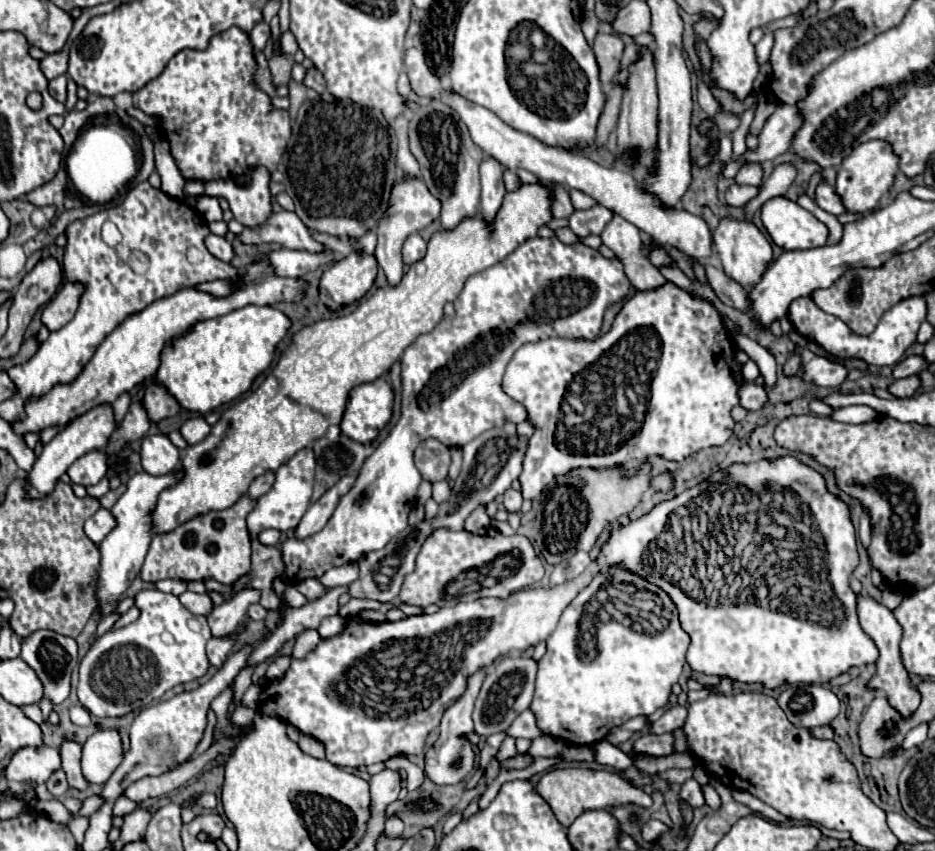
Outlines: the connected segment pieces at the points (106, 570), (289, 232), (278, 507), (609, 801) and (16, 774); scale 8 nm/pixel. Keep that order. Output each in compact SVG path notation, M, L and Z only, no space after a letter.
M145 471L137 473L129 479L127 491L111 507L111 515L115 517L117 525L99 545L101 563L99 563L99 577L97 577L97 589L95 589L95 597L97 597L95 613L99 613L101 617L107 617L117 609L121 595L129 589L131 581L141 571L141 565L145 561L145 555L147 555L147 549L149 549L149 543L151 543L149 511L153 511L153 507L157 503L157 495L165 487L171 487L175 481L177 481L177 471L161 475L161 477L153 477Z
M291 211L275 213L259 227L243 227L243 231L237 235L237 239L245 245L279 243L287 249L297 249L297 251L309 251L309 253L325 251L325 245L317 243L309 235L303 221Z
M311 447L297 451L287 463L283 463L277 469L273 487L261 499L257 499L255 509L247 515L247 527L249 527L251 539L257 539L257 535L263 529L289 531L289 529L297 527L297 523L305 515L309 501L311 501L311 495L313 495L313 473L315 473L315 457L313 457Z
M583 767L551 769L537 783L537 793L549 803L555 817L565 827L569 827L583 811L619 807L619 805L627 805L627 803L633 803L633 805L653 803L651 797L643 789L635 789L633 785L623 781L617 773L613 773L613 771L593 771L593 769L583 769Z
M41 745L41 747L23 747L19 749L5 773L9 781L41 785L45 783L57 769L61 769L61 753L57 747Z

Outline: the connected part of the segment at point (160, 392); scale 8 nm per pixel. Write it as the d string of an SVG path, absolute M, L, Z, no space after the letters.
M157 383L145 389L143 399L145 399L145 409L149 411L151 421L161 421L161 419L173 417L181 409L177 399L163 385L157 385Z

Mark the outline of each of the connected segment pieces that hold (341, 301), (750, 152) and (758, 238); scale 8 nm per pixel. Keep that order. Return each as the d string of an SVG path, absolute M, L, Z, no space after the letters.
M351 253L349 257L333 263L321 277L319 295L327 309L337 311L361 299L375 281L377 261L367 253Z
M781 103L777 111L767 119L765 127L761 129L757 137L757 147L755 149L745 149L741 157L735 161L725 163L721 177L733 179L737 171L745 163L763 163L767 159L775 159L783 153L789 151L789 139L793 139L793 131L797 131L797 111L793 111L793 105Z
M723 217L717 229L713 231L713 243L715 243L715 253L723 265L723 271L743 287L753 287L753 283L757 283L757 279L761 279L761 275L767 271L767 263L773 261L771 243L757 229L757 225L747 219Z

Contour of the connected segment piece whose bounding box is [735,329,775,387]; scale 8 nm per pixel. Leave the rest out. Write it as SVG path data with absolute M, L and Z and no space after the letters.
M735 329L735 343L757 363L759 371L763 371L767 387L773 387L773 385L775 385L775 359L773 359L761 345L757 345L757 343L751 341L751 339L747 339L747 337L741 335L737 329Z

